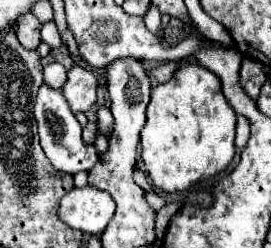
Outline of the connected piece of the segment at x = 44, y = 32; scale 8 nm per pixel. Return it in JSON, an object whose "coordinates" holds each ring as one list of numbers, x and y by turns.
{"coordinates":[[53,21,43,23,43,27,41,27,41,39,43,39,45,43,49,43,51,47,61,47,61,37,59,37,57,27,55,27]]}

